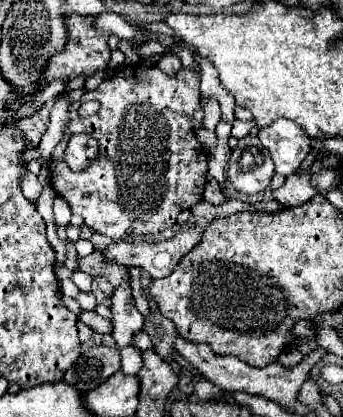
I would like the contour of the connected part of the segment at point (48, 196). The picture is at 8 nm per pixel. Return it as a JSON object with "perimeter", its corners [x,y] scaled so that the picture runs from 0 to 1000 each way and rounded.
{"perimeter":[[[134,446],[122,456],[122,465],[117,465],[117,475],[99,484],[105,489],[105,504],[117,508],[117,518],[128,523],[128,532],[134,532],[140,547],[163,547],[157,513],[152,513],[152,484],[157,484],[157,475],[163,475],[163,460],[146,446]]]}

